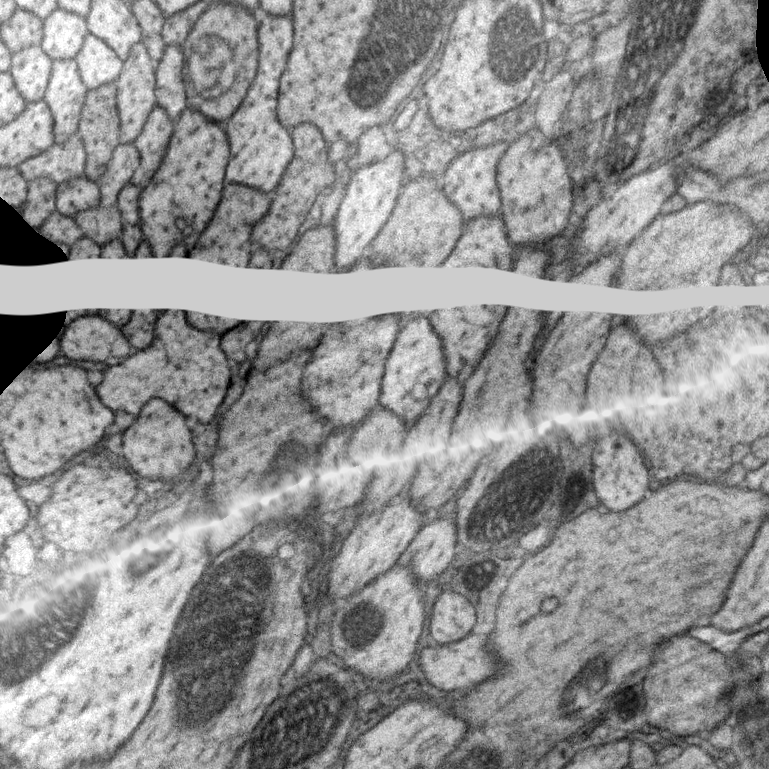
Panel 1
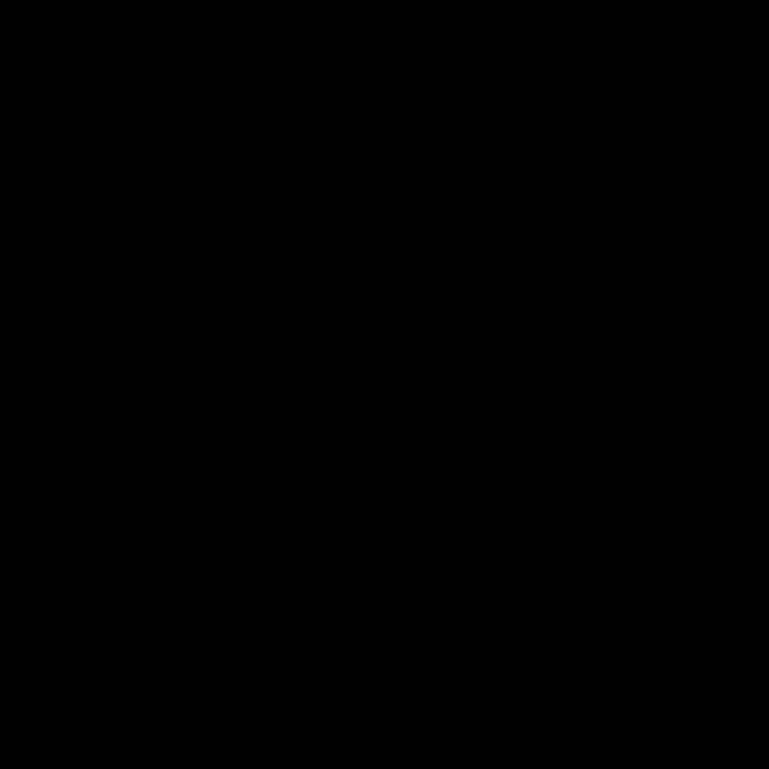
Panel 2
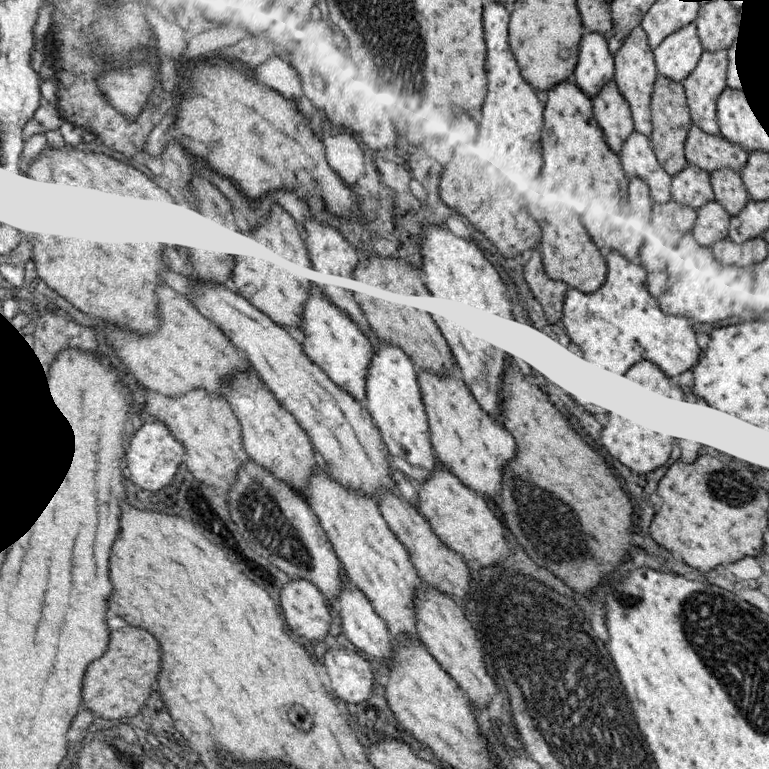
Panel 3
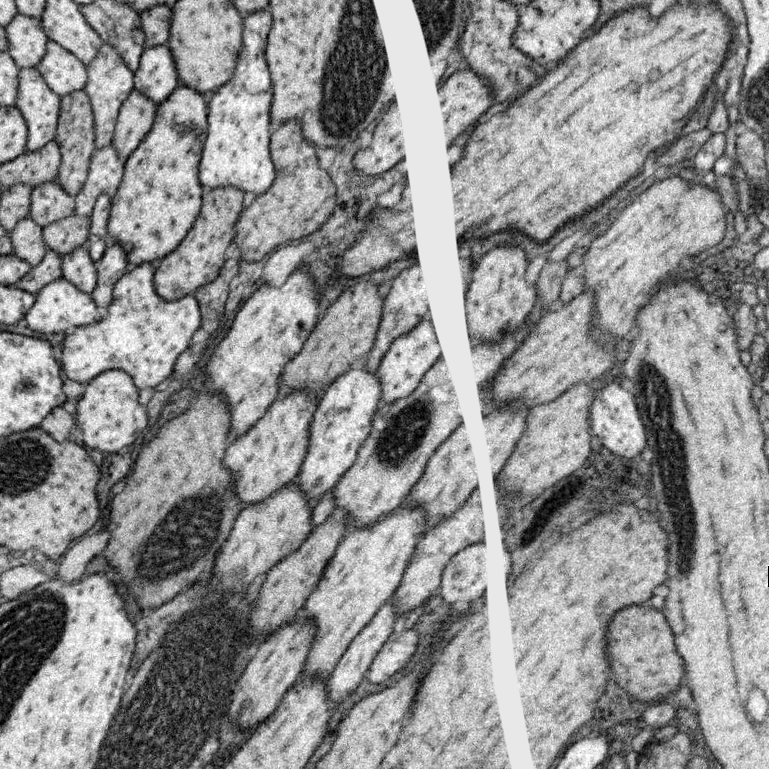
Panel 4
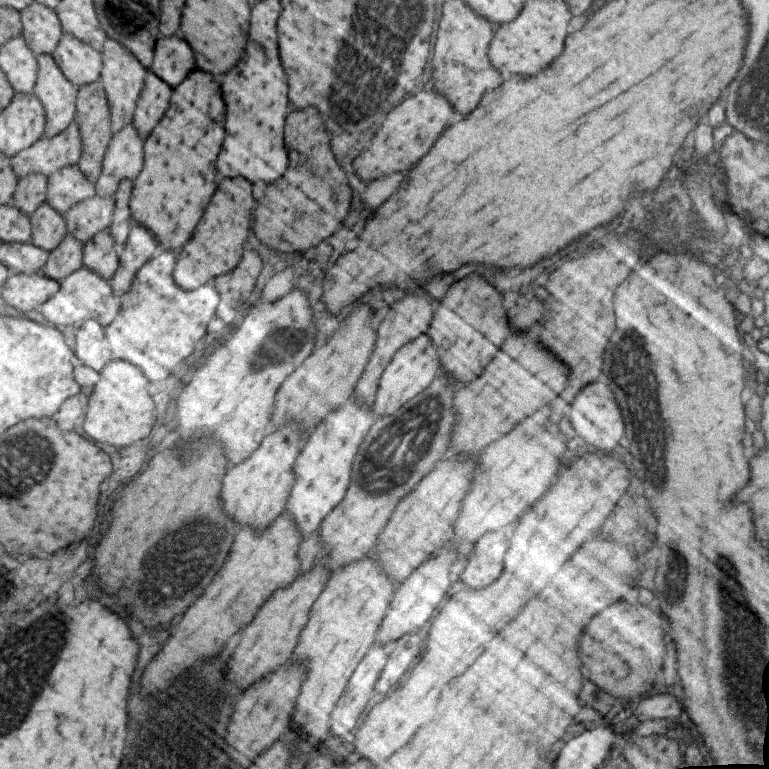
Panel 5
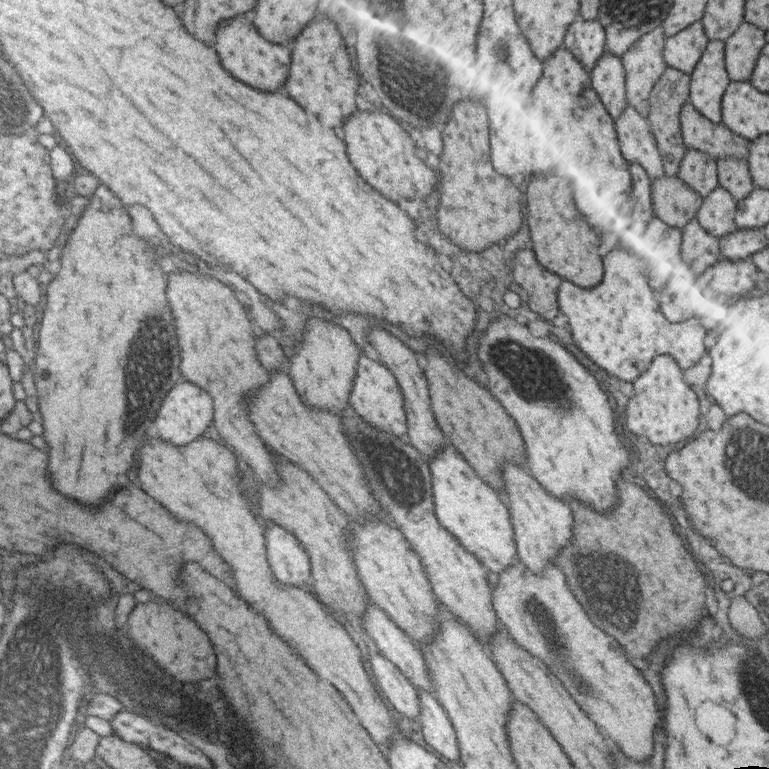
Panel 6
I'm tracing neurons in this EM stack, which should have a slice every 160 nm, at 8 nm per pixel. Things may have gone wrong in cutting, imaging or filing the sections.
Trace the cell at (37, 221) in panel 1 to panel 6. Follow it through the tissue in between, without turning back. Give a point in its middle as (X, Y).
(733, 177)

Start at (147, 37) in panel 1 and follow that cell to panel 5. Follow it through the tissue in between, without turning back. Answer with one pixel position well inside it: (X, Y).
(128, 14)

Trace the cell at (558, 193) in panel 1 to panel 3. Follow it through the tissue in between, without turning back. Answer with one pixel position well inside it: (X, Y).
(271, 274)

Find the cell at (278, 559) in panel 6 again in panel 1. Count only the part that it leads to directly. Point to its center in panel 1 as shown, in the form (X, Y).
(453, 617)

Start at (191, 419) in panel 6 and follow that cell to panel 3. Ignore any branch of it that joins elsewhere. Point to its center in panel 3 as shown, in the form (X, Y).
(152, 457)

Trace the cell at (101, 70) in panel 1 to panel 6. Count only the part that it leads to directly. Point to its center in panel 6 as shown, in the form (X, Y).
(681, 52)

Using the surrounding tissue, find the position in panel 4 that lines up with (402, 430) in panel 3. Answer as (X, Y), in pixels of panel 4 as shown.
(359, 417)

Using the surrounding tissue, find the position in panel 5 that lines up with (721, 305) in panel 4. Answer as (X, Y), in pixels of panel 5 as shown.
(715, 306)

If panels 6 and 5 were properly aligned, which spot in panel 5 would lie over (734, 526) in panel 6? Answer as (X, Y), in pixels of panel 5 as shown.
(41, 520)

